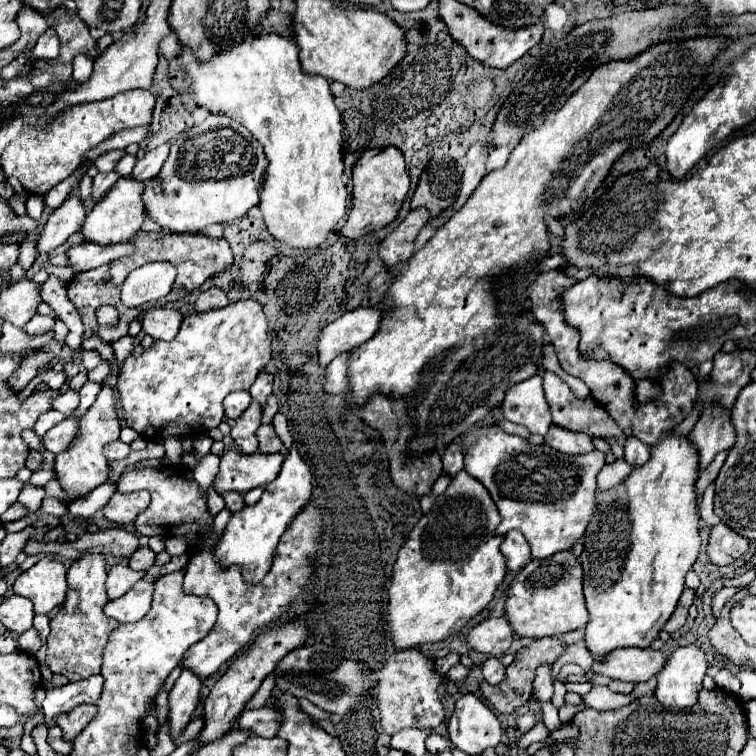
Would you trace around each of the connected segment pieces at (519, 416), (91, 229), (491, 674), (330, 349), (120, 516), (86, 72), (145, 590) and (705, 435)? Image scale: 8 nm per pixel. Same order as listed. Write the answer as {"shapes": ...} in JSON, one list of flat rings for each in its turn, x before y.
{"shapes":[[[539,374,513,384,499,410,505,420,525,426,531,434,545,436,551,426,551,412,543,392,543,378]],[[129,176,119,178,117,184,87,212,85,222,81,226,81,234,85,236,85,240,99,244,99,246,109,246,109,244,119,244,119,242,131,240,141,230,141,224,145,220,141,192,147,186,155,188,155,178,147,180,147,182,139,182,139,180,133,180]],[[487,658,483,662,481,670,483,670,483,676,485,676,485,680,489,684,499,684,503,680,503,676,505,676,505,666,501,664,499,658]],[[357,308,327,324,319,336,319,364,327,366,333,358,371,340,385,316,381,308]],[[145,490,133,492,129,496,125,494,113,494,111,500,105,504,103,514,109,522,115,524,131,524,137,514,149,504,149,494]],[[75,56,73,60,73,80,83,84,91,78,91,72,93,72,93,60,89,56]],[[139,580,121,598,109,600,105,604,105,614,109,618,115,618,117,622,137,622,149,612,151,596,153,596,153,584]],[[719,406,705,408,689,434,689,442,697,450,699,470,707,468,715,454,729,450,735,444,735,432,729,420,729,410,725,412]]]}

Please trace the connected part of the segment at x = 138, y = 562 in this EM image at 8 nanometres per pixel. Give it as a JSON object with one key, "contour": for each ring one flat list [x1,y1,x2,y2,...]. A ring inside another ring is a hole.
{"contour":[[139,548,131,558,129,558,129,566,133,570,147,570,149,566,153,566,155,562,155,552,151,548]]}

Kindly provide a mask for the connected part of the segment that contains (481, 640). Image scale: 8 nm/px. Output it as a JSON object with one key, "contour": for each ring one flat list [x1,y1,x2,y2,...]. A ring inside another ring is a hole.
{"contour":[[505,616,487,618,469,632,467,644,477,652,489,656,501,656,513,644,513,628]]}

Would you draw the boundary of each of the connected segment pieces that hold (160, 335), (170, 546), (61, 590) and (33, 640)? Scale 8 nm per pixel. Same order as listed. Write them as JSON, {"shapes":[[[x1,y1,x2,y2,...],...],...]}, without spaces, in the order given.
{"shapes":[[[151,308,143,316,143,332,155,340,173,340,181,328,183,314,173,308]],[[171,536,171,538,166,539,165,550,171,556,179,556,184,554,189,548,187,544,187,539,180,536]],[[45,556,15,580,13,590,29,598,37,614,51,614,53,608,61,606,67,598,65,572,63,562]],[[33,627,21,634,18,638,19,649,29,652,29,654,35,654,42,645,39,633]]]}

